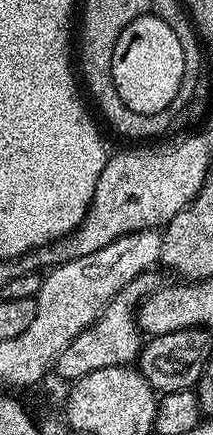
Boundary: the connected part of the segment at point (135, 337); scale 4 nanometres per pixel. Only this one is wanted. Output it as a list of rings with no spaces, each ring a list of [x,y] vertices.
[[[152,271],[140,272],[134,280],[127,282],[123,290],[113,297],[108,308],[98,316],[96,322],[84,328],[72,342],[59,354],[55,365],[58,372],[66,382],[82,380],[87,374],[95,370],[108,368],[123,368],[132,365],[141,354],[143,333],[137,326],[137,306],[139,301],[156,292],[159,281],[153,277]]]

